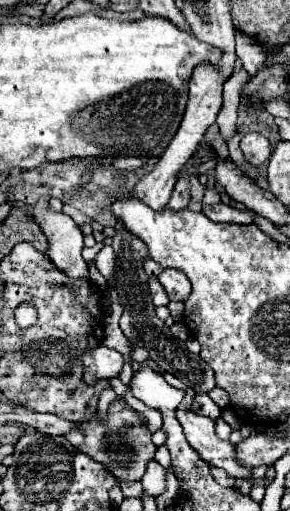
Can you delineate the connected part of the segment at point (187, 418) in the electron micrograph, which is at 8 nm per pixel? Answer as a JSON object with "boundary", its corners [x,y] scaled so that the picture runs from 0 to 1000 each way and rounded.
{"boundary":[[[648,757],[634,785],[607,800],[607,820],[621,824],[655,875],[669,875],[683,890],[703,902],[717,902],[731,914],[772,918],[793,933],[821,941],[855,941],[862,949],[883,949],[876,918],[814,898],[814,871],[800,863],[786,859],[766,863],[745,851],[738,843],[745,828],[717,816],[690,816],[662,804],[641,804],[662,789],[662,777],[669,777],[669,765]]]}

